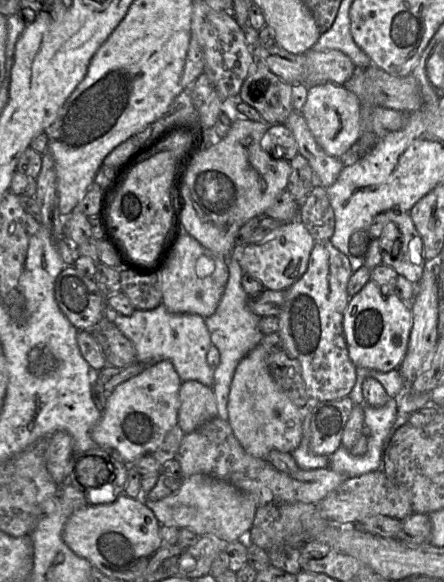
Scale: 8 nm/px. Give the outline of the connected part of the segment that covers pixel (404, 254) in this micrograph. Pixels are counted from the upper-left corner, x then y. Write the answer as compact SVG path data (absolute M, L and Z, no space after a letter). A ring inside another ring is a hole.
M387 211L390 232L382 232L378 238L382 264L393 268L413 284L418 284L427 262L422 238L409 212Z

